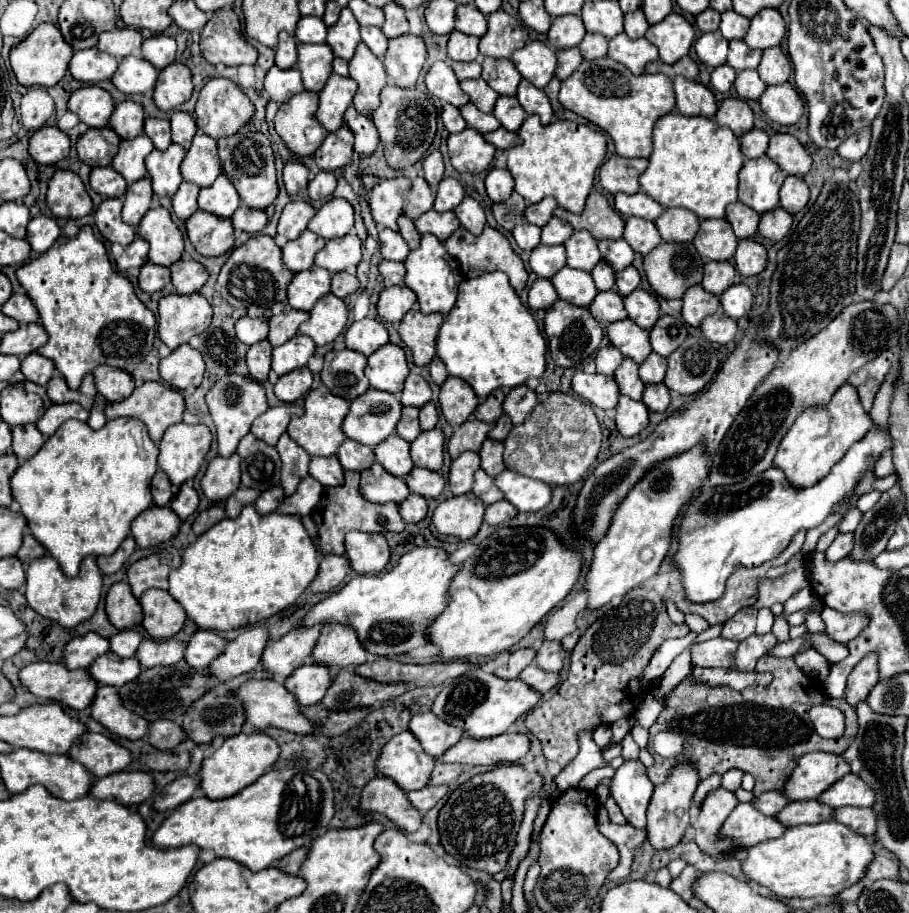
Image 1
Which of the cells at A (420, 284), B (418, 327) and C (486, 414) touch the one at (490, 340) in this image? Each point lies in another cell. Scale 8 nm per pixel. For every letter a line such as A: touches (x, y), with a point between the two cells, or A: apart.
A: touches (454, 302)
B: touches (438, 335)
C: touches (493, 390)

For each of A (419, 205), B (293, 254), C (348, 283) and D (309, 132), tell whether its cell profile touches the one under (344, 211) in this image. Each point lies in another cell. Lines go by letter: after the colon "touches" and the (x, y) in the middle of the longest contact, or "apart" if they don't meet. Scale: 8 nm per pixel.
A: apart
B: touches (316, 234)
C: apart
D: apart

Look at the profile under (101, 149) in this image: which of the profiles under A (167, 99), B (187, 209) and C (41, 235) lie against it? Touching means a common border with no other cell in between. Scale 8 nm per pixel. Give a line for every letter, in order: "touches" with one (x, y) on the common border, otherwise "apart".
A: apart
B: apart
C: apart

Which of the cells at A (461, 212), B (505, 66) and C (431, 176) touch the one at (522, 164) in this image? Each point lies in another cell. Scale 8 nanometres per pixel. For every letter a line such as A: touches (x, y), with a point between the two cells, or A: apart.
A: apart
B: apart
C: apart

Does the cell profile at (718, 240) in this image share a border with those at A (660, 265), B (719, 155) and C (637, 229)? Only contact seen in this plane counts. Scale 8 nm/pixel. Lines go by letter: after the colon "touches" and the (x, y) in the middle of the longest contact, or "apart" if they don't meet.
A: touches (698, 252)
B: touches (712, 218)
C: apart

